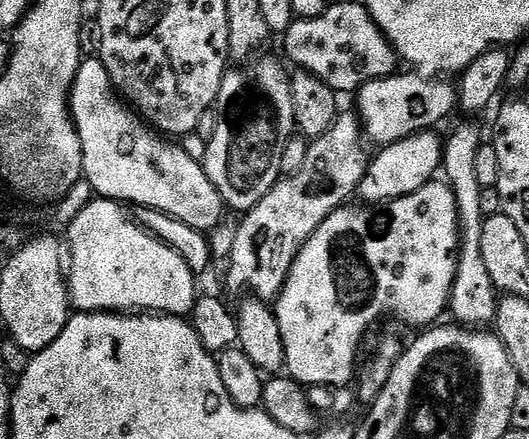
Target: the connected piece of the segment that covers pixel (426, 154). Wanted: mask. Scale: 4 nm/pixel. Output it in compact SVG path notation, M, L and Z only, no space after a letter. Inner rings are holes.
M436 131L415 133L398 143L390 143L371 158L368 170L358 190L361 202L369 205L381 205L383 201L402 199L402 195L414 195L426 187L441 172L444 163L444 141Z

